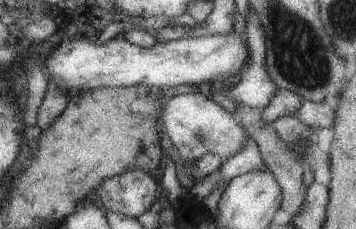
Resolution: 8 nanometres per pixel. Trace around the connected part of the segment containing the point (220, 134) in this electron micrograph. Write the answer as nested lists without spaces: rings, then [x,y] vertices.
[[[200,92],[182,93],[167,99],[160,120],[166,141],[175,148],[177,160],[183,160],[179,162],[182,166],[205,155],[215,155],[226,162],[247,146],[249,136],[235,114]]]

